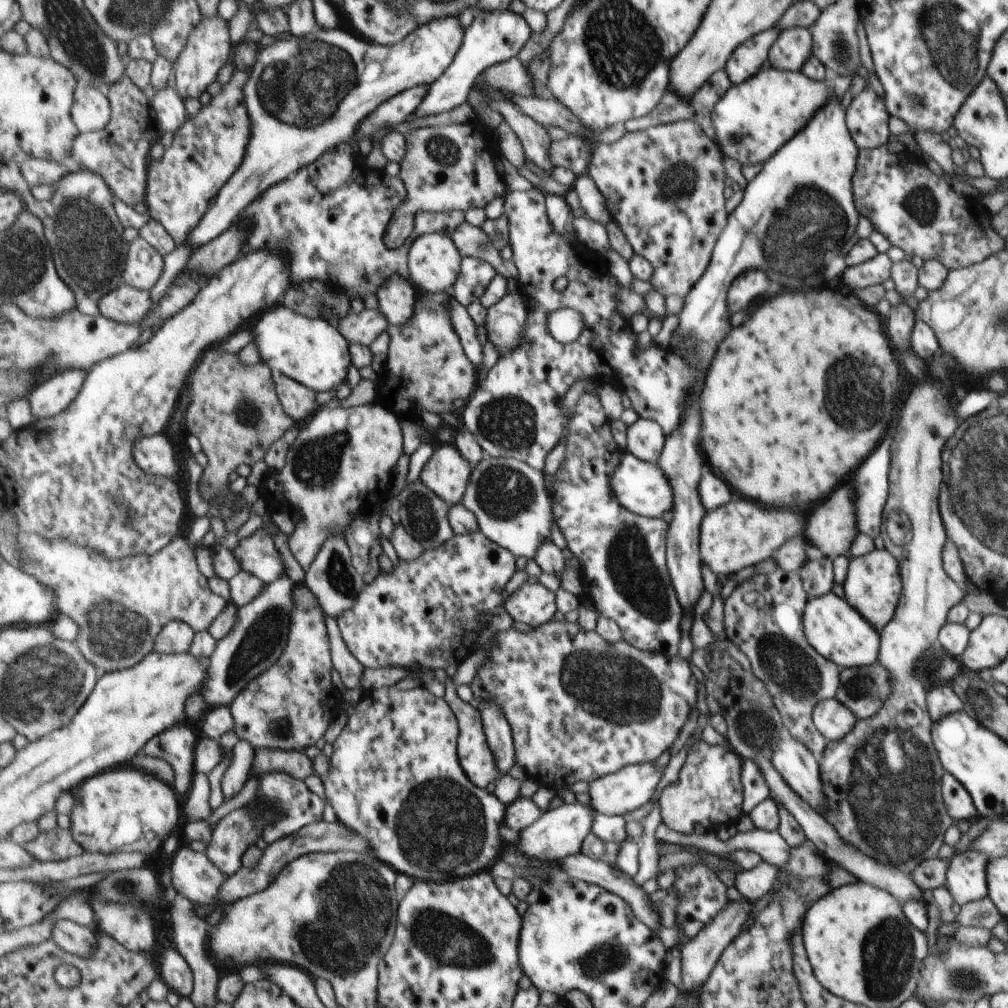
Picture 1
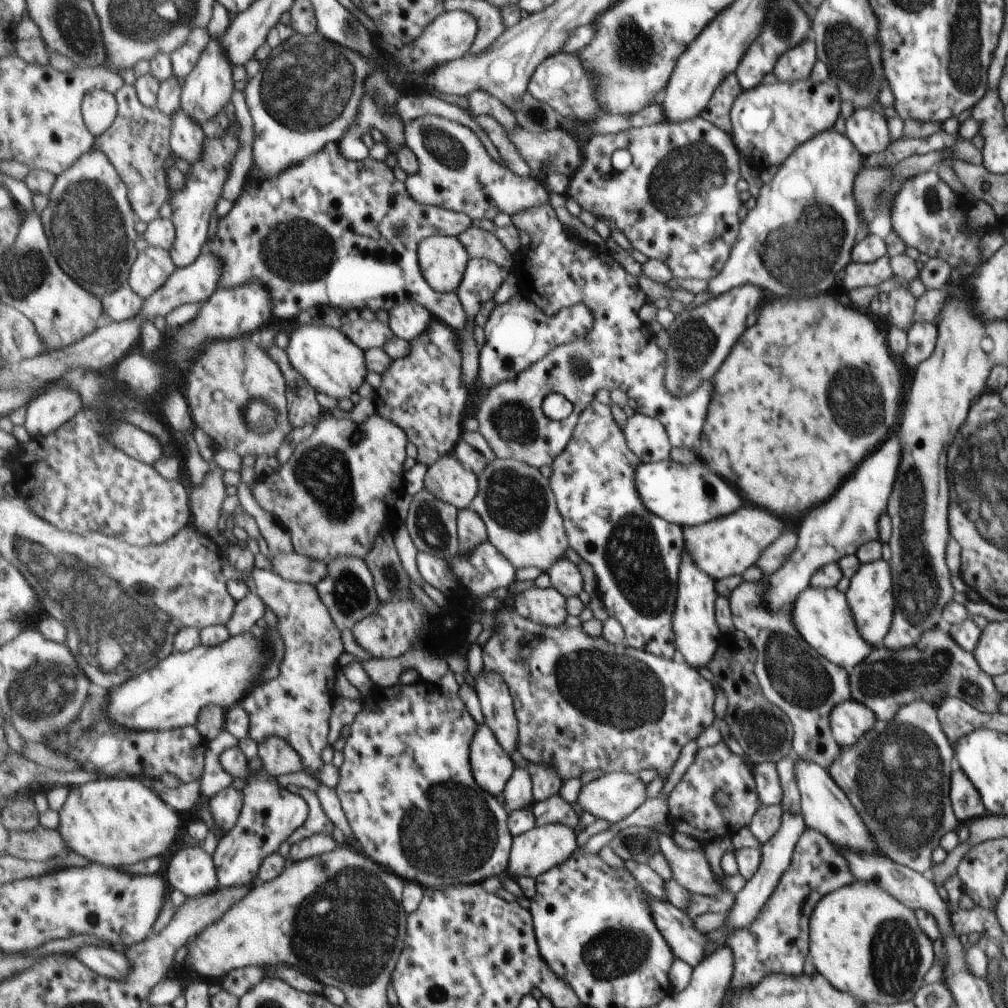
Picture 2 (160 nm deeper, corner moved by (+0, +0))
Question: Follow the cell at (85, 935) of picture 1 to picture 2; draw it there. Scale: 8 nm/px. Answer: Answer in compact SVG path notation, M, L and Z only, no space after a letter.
M83 946L74 953L74 956L96 974L106 975L107 978L121 979L131 972L131 963L125 953L113 946L109 948Z

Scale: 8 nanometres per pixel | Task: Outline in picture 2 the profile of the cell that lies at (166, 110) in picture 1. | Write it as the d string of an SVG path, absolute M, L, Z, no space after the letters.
M183 108L171 116L171 147L175 156L179 156L189 165L199 162L205 152L205 132L201 124L195 122Z

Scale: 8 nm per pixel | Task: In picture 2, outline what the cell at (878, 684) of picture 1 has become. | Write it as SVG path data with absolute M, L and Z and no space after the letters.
M937 628L923 633L915 646L891 651L882 645L871 650L869 657L856 665L849 673L850 698L871 710L878 721L891 721L899 706L916 699L937 704L943 698L959 697L983 714L998 713L1002 695L993 688L991 677L984 674L974 656L962 650L950 635Z

